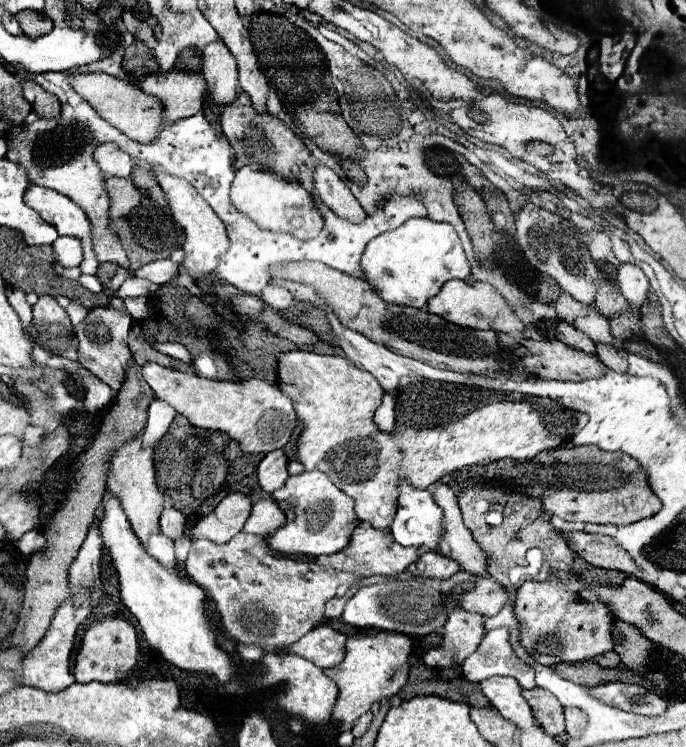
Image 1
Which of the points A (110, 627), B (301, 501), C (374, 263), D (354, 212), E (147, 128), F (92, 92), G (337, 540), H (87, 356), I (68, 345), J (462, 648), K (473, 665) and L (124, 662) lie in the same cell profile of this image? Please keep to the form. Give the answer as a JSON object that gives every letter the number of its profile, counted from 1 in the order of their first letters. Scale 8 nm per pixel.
{"A":1,"B":2,"C":3,"D":4,"E":5,"F":5,"G":2,"H":6,"I":7,"J":8,"K":9,"L":1}

